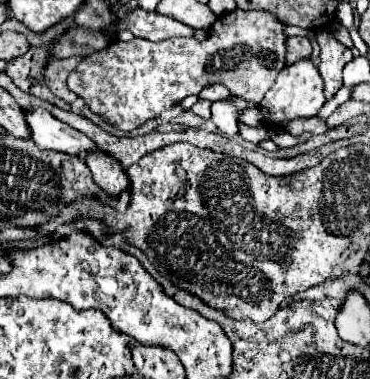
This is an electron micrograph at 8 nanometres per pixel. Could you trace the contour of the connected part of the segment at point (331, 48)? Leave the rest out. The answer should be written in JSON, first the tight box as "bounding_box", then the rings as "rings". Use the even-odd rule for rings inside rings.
{"bounding_box":[316,31,354,99],"rings":[[[318,31],[316,41],[322,51],[320,53],[322,61],[320,61],[318,69],[324,79],[324,93],[330,99],[342,87],[342,69],[354,55],[350,49],[342,47],[342,43],[334,39],[334,35],[330,35],[326,31]]]}

